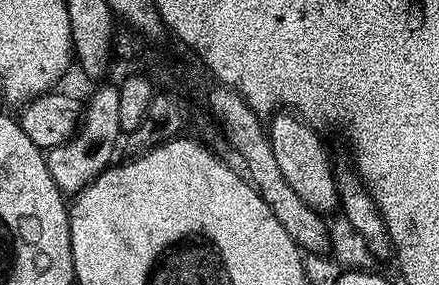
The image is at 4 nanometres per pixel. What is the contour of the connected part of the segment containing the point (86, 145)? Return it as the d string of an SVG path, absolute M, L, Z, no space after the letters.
M103 86L91 98L91 103L86 103L81 114L82 125L76 129L67 141L46 151L45 157L49 174L57 184L57 188L64 195L74 196L85 189L103 170L112 165L115 154L115 145L121 142L121 131L117 120L117 100L119 87Z

